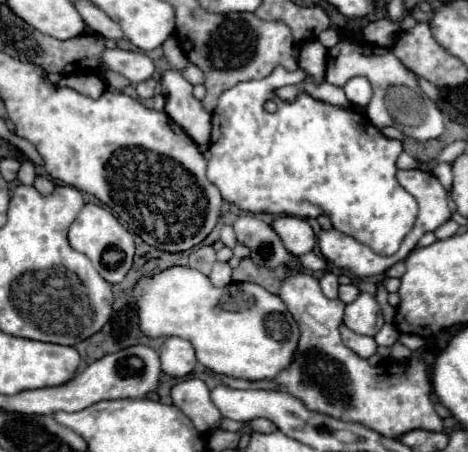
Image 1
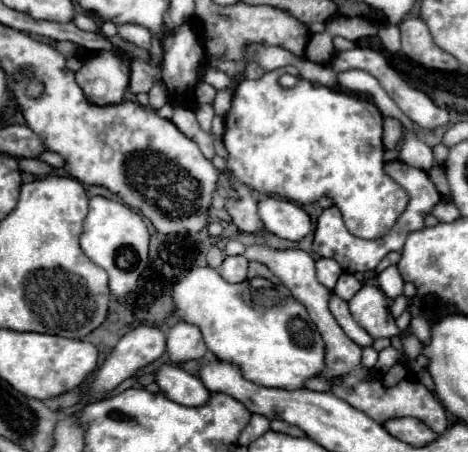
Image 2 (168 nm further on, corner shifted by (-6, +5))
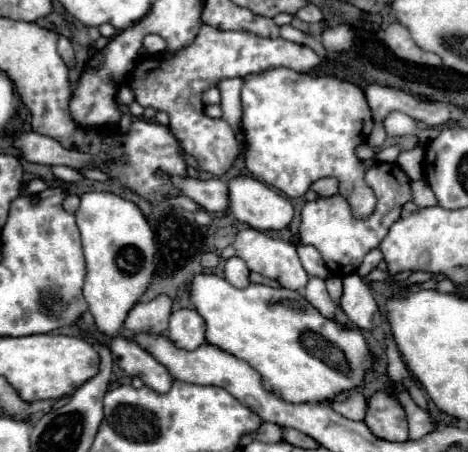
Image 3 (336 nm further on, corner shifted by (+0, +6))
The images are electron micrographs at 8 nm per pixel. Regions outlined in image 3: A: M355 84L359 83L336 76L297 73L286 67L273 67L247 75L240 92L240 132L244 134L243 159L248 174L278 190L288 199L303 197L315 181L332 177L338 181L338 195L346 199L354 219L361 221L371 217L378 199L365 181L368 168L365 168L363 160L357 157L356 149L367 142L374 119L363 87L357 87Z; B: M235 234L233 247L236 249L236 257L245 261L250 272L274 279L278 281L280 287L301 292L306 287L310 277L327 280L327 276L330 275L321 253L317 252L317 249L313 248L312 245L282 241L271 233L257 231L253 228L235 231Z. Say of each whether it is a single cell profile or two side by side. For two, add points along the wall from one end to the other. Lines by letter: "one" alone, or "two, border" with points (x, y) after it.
A: one
B: two, border (296, 244), (298, 259), (309, 278)

